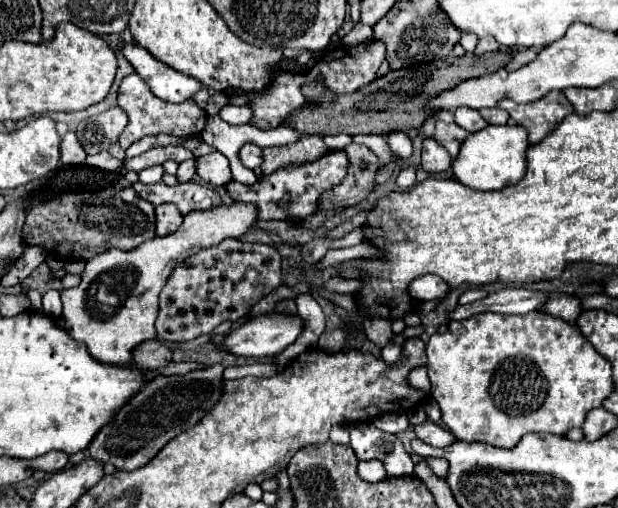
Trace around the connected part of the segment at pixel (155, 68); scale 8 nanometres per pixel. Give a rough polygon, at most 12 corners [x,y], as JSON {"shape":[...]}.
{"shape":[[124,45],[122,53],[154,95],[170,103],[194,99],[204,87],[178,75],[148,51]]}

